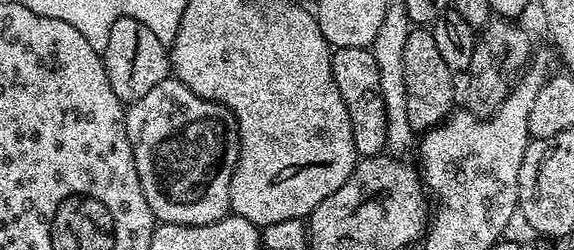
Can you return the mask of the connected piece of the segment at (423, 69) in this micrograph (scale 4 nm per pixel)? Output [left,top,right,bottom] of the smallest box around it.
[404,27,456,131]

